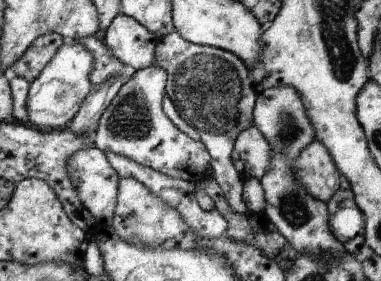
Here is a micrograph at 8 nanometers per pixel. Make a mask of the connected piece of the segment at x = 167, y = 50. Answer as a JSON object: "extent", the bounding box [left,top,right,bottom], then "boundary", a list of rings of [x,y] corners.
{"extent":[154,30,259,214],"boundary":[[[176,30],[157,40],[156,43],[154,62],[164,67],[170,77],[166,84],[166,96],[173,100],[180,116],[198,131],[201,136],[200,140],[205,144],[207,151],[211,153],[210,174],[220,185],[230,208],[234,212],[248,214],[250,209],[243,199],[244,177],[235,167],[234,148],[235,140],[239,134],[254,126],[252,124],[252,110],[255,110],[254,102],[256,102],[259,89],[254,85],[249,68],[240,60],[240,57],[230,51],[208,45],[195,45],[191,41],[184,40],[184,37],[180,36]]]}

